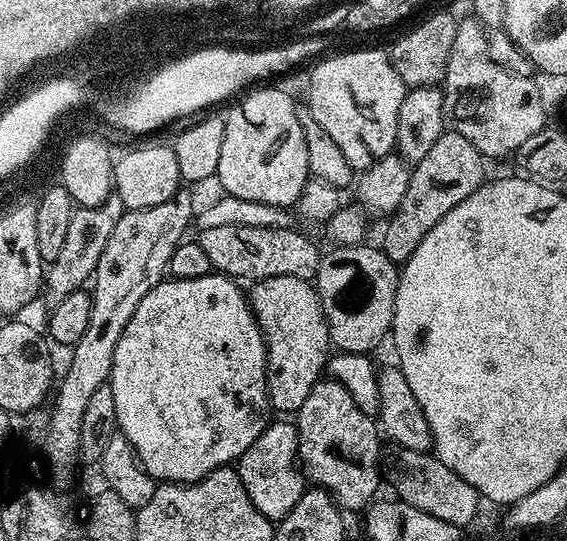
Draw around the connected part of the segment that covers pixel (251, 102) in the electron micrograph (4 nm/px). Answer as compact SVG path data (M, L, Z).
M270 85L243 94L242 103L225 112L224 145L220 148L216 183L232 197L290 209L297 204L301 191L311 178L308 148L304 129L297 117L299 104L290 100L288 92L266 86Z

